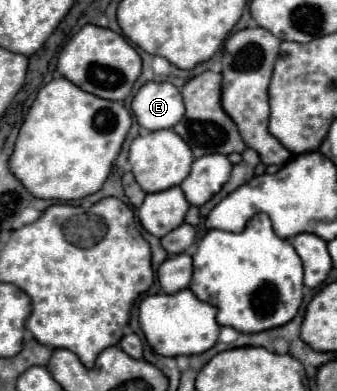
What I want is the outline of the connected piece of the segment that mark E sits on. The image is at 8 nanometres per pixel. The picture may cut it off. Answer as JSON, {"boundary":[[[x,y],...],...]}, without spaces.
{"boundary":[[[147,82],[133,98],[133,114],[147,130],[173,128],[183,118],[181,92],[171,82]]]}

